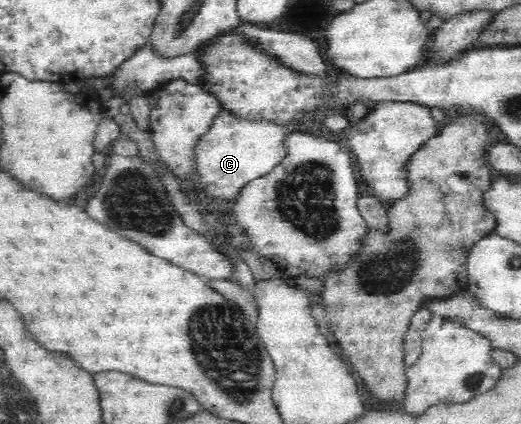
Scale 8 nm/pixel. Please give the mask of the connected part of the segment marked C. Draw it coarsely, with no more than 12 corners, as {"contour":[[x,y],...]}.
{"contour":[[219,111],[192,149],[205,197],[237,199],[285,155],[286,127]]}

